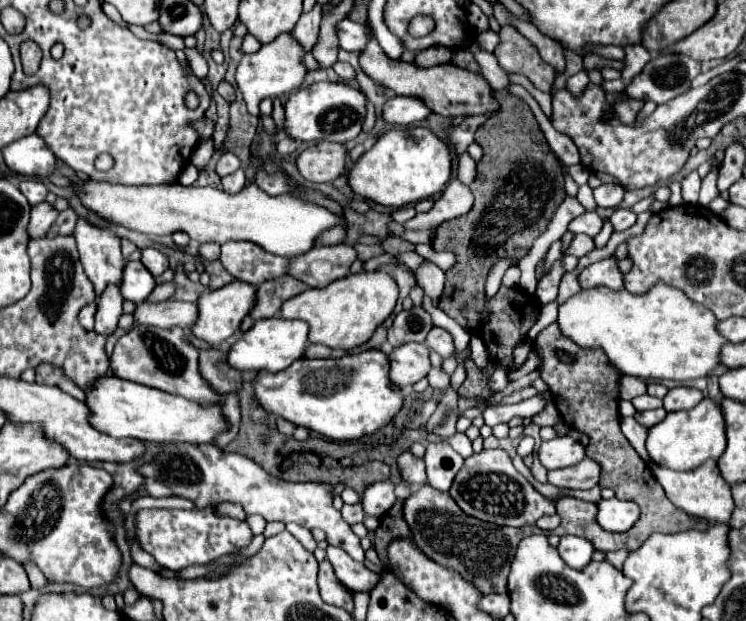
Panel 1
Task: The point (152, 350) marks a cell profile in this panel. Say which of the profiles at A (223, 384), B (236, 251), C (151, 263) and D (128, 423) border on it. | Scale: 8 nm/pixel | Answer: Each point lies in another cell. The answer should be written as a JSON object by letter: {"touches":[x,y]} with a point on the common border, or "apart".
{"A":{"touches":[205,378]},"B":"apart","C":"apart","D":{"touches":[164,391]}}

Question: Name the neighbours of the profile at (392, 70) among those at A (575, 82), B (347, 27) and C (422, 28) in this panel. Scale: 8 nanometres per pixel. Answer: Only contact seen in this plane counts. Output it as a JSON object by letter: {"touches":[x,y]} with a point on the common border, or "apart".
{"A":"apart","B":{"touches":[368,40]},"C":"apart"}

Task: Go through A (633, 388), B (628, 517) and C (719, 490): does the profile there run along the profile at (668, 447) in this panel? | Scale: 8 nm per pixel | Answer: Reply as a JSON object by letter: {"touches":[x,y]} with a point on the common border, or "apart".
{"A":"apart","B":"apart","C":{"touches":[681,470]}}

